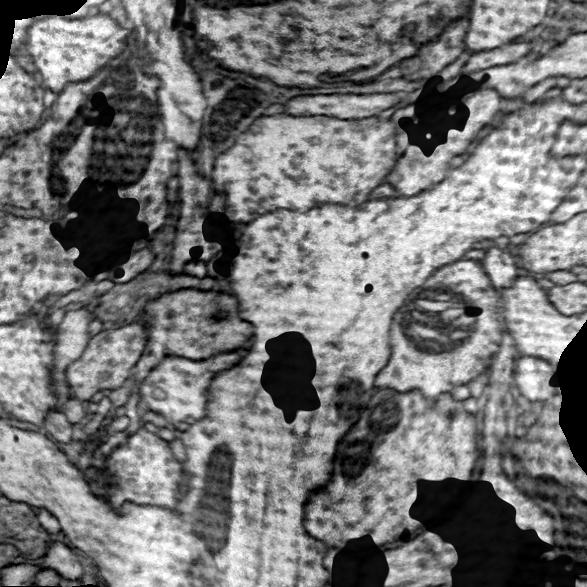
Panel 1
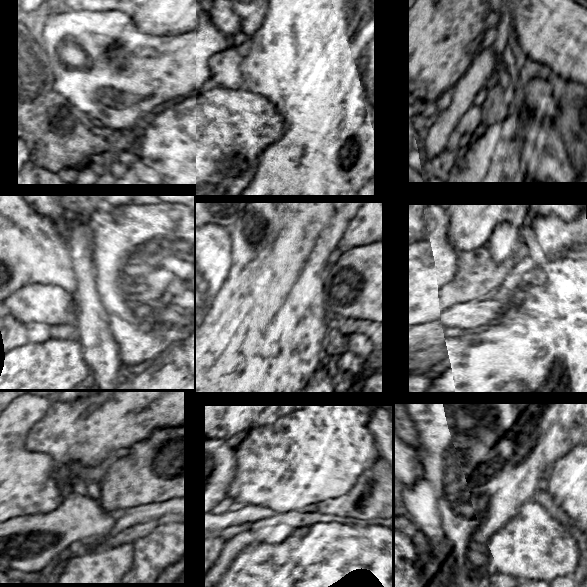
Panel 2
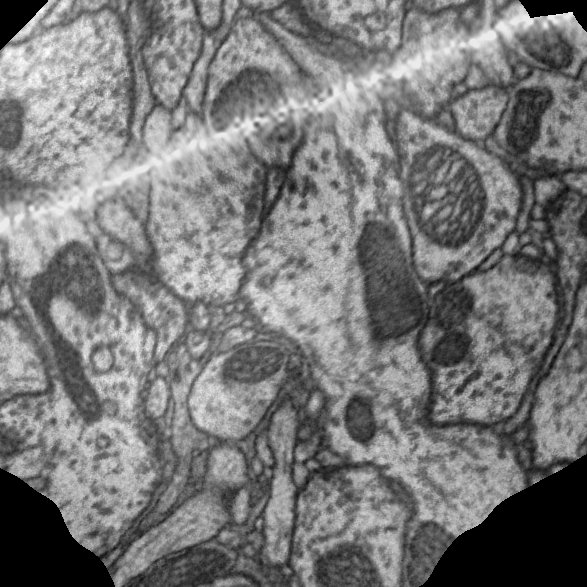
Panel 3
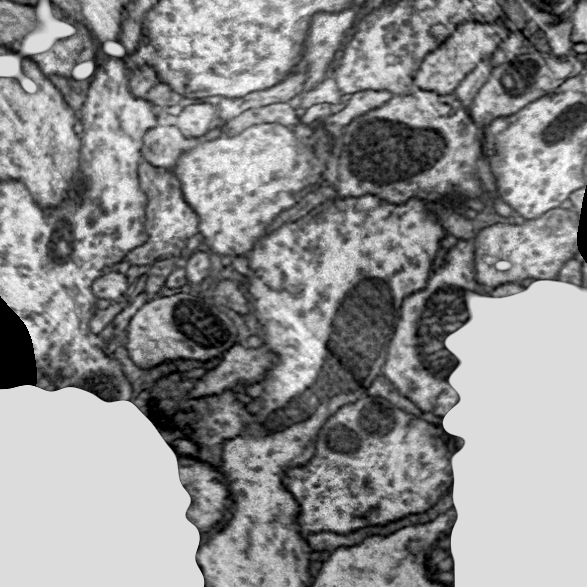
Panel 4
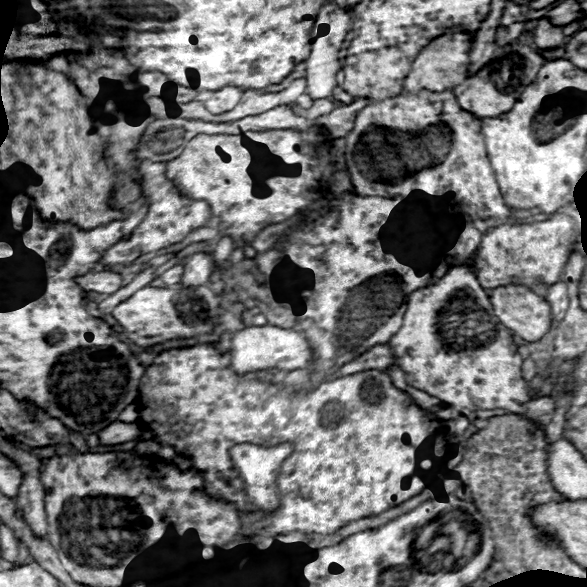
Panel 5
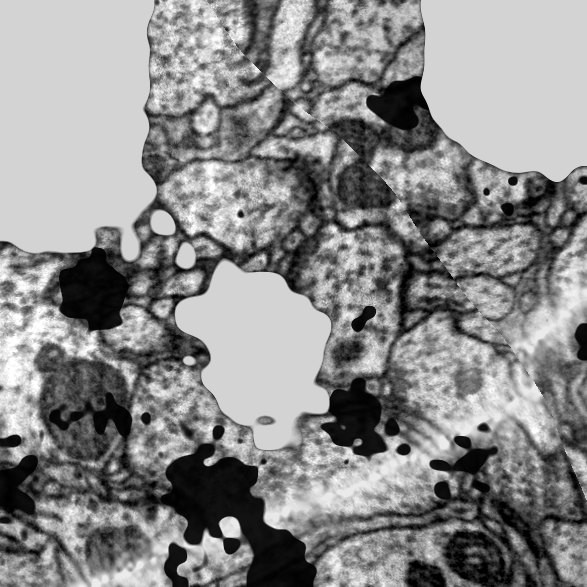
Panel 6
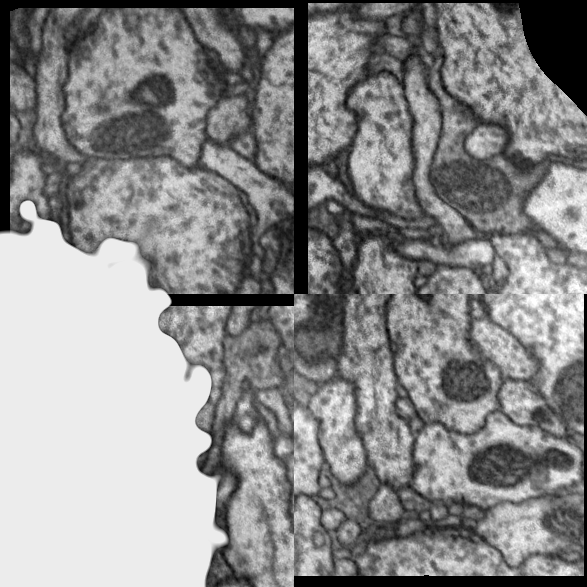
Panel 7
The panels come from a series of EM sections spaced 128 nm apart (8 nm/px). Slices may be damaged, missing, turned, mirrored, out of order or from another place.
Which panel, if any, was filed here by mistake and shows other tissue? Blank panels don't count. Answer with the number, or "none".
none

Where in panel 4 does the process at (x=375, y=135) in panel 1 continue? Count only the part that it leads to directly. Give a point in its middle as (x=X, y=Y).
(x=237, y=184)

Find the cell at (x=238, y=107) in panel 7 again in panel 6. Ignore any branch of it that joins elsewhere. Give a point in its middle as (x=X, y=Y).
(x=130, y=328)

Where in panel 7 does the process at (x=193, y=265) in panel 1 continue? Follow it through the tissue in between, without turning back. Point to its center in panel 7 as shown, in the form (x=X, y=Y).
(x=244, y=145)

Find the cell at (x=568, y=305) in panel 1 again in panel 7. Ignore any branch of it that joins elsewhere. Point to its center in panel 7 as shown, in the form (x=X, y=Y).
(x=335, y=405)

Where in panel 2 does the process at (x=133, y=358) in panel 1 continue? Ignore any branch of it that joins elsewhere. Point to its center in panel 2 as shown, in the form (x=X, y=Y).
(x=470, y=215)

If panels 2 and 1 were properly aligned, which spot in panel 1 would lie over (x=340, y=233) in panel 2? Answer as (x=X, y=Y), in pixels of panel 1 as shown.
(x=234, y=370)

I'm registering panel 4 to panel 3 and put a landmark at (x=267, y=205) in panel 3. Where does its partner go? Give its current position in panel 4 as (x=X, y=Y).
(x=319, y=200)

